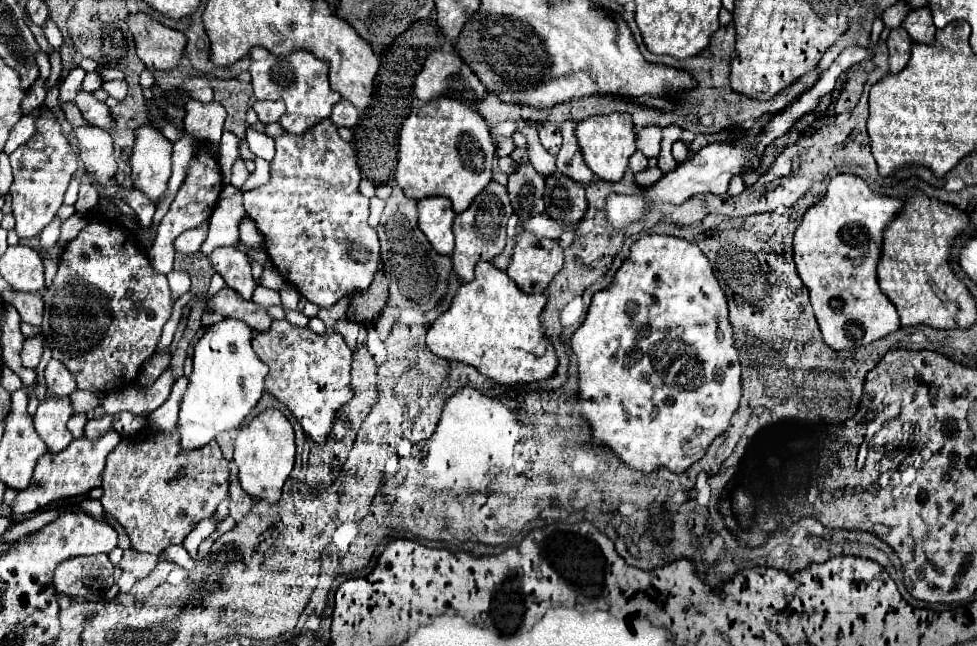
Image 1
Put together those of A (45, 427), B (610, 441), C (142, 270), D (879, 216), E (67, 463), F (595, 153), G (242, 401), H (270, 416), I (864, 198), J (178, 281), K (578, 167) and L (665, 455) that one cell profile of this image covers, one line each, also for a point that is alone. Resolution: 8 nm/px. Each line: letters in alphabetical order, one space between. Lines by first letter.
A
B L
C
D I
E
F
G
H
J
K

